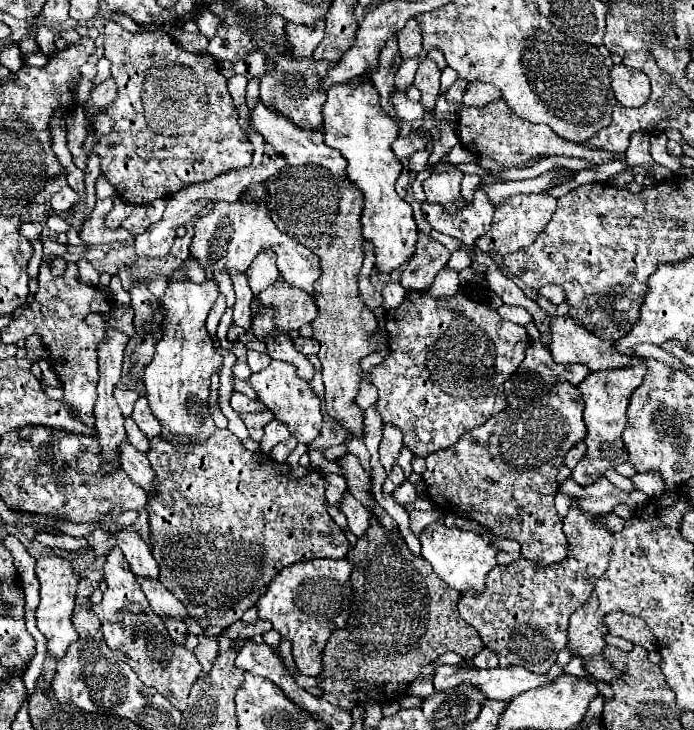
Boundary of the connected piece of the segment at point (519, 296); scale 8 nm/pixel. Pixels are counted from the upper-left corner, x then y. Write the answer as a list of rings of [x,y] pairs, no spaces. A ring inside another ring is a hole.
[[[477,252],[477,254],[473,254],[473,260],[477,260],[479,264],[485,266],[485,274],[487,274],[487,280],[489,280],[489,284],[491,284],[491,290],[493,290],[495,294],[499,294],[505,304],[523,306],[527,312],[533,314],[533,318],[535,318],[537,322],[543,322],[543,320],[545,320],[541,308],[539,308],[533,300],[529,300],[529,298],[517,288],[517,284],[515,284],[511,278],[507,278],[507,276],[499,270],[497,262],[495,262],[489,254]]]

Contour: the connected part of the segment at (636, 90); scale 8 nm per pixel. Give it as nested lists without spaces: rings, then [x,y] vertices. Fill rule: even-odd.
[[[617,64],[609,70],[609,76],[611,76],[611,88],[621,106],[639,108],[649,100],[651,86],[645,74],[629,70],[623,64]]]

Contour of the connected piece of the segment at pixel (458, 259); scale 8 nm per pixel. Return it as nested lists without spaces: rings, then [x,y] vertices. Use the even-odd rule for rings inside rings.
[[[463,250],[453,252],[453,256],[451,256],[451,258],[449,258],[449,262],[445,264],[445,268],[455,270],[455,272],[461,272],[461,270],[463,270],[463,268],[467,268],[467,266],[471,266],[471,258],[469,258]]]

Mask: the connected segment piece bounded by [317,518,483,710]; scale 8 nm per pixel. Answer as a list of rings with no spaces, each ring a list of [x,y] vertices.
[[[375,518],[371,522],[369,534],[357,540],[357,544],[349,550],[347,560],[355,566],[353,584],[359,610],[353,610],[347,628],[333,632],[325,646],[325,670],[321,676],[317,676],[317,680],[325,690],[321,698],[327,702],[333,702],[343,710],[353,710],[357,704],[371,700],[377,704],[387,704],[405,690],[409,680],[419,676],[423,666],[435,662],[447,650],[453,650],[465,660],[471,660],[473,654],[483,648],[477,630],[469,626],[457,612],[459,592],[447,586],[423,558],[415,558],[405,542],[397,542],[397,534],[385,534]]]

